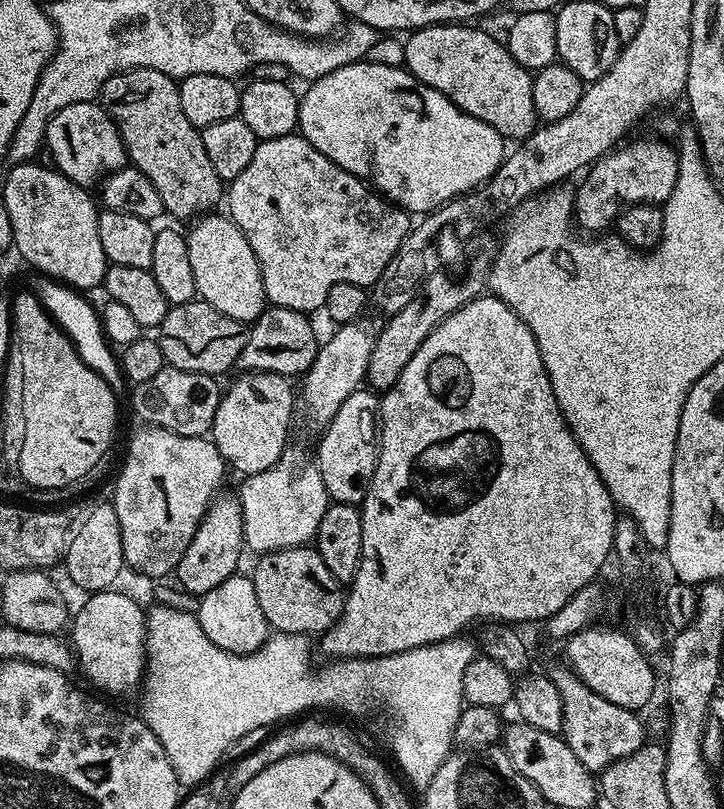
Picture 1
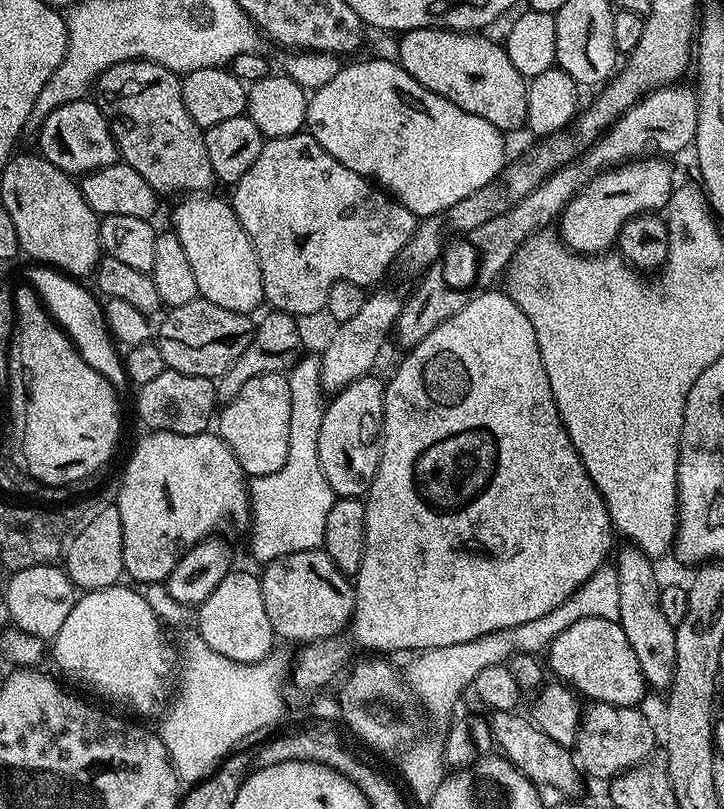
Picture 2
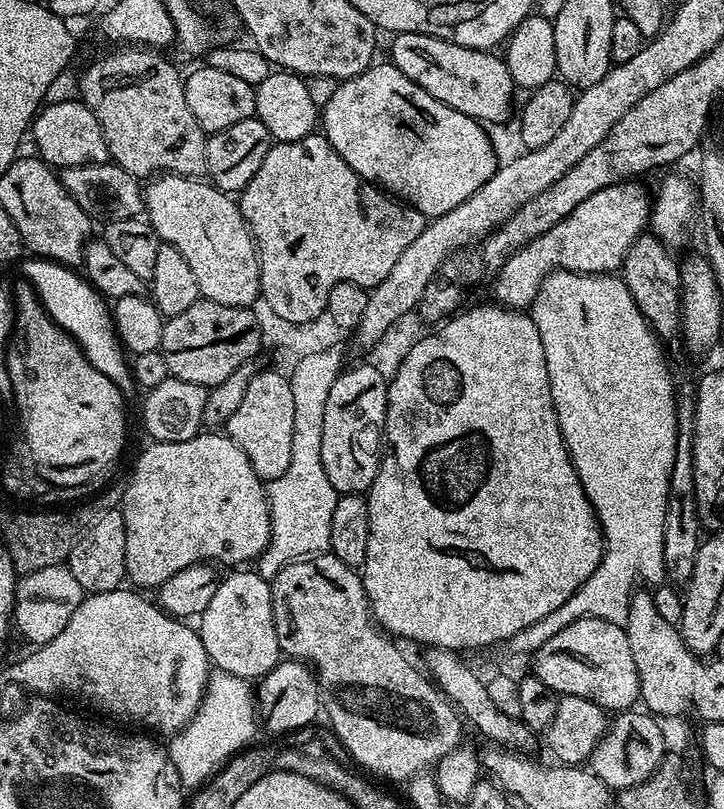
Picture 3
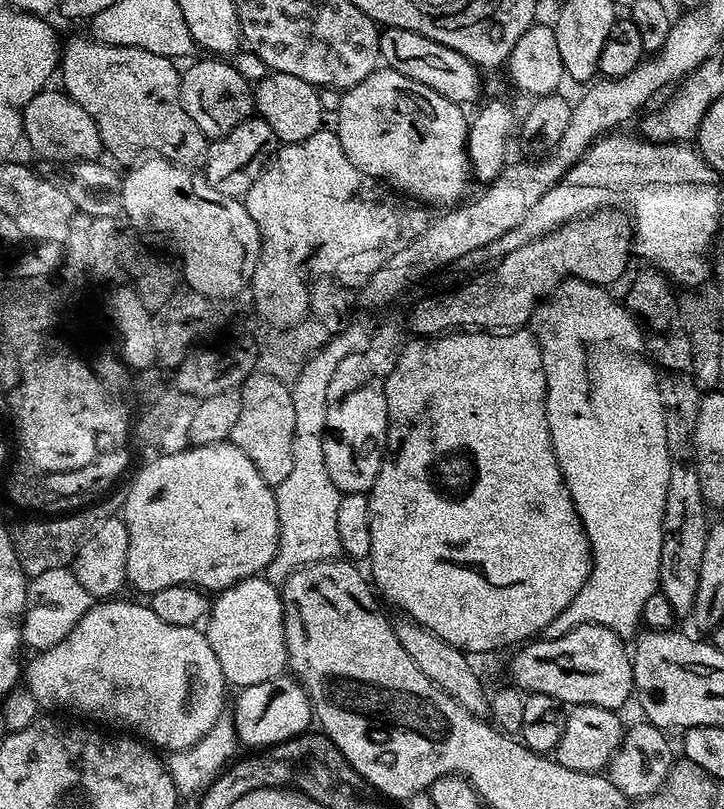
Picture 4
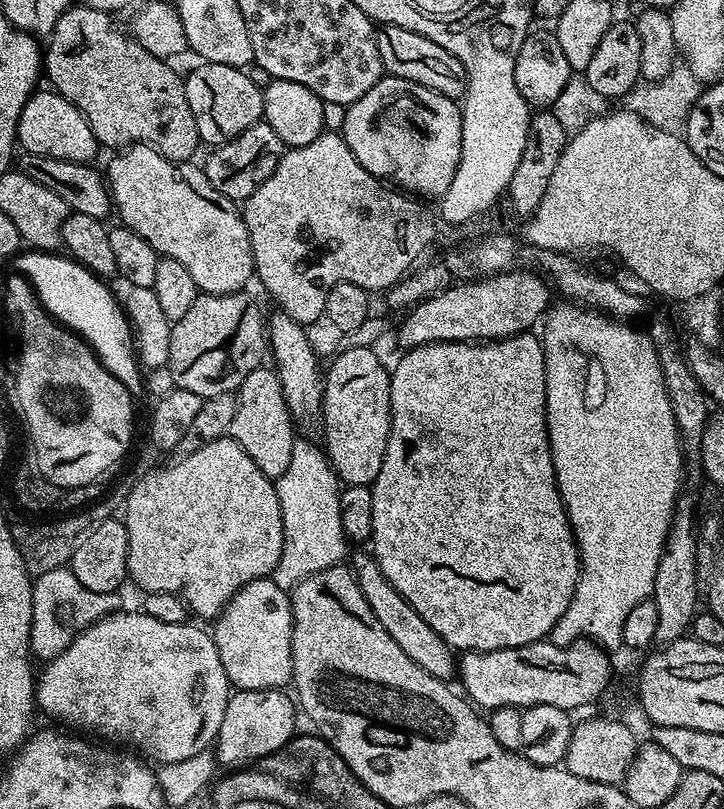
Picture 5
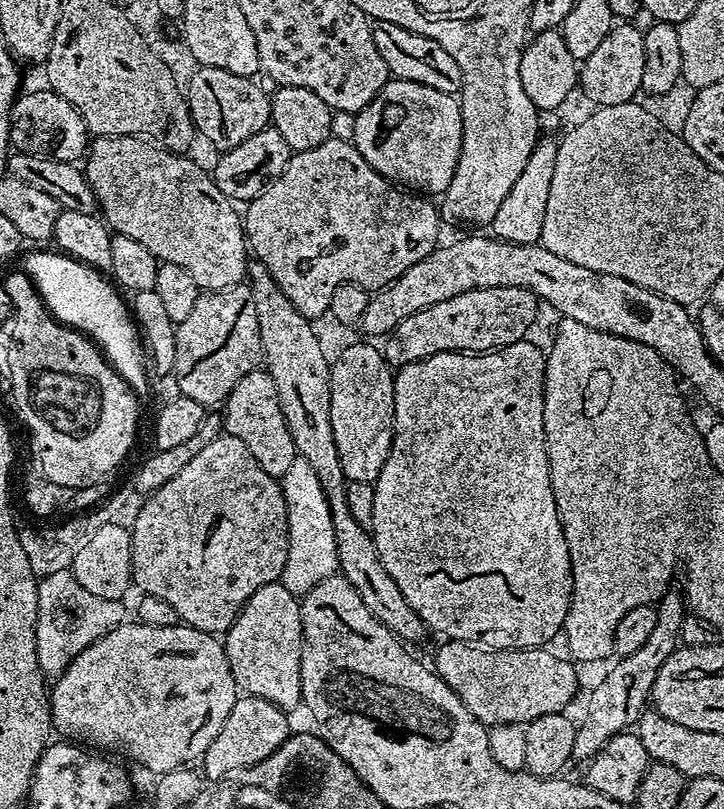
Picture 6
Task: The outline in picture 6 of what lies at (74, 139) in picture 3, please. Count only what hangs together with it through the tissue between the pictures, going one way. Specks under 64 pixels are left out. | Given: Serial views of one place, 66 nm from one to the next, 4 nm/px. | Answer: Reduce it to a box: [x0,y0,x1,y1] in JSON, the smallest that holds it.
[9,90,90,162]

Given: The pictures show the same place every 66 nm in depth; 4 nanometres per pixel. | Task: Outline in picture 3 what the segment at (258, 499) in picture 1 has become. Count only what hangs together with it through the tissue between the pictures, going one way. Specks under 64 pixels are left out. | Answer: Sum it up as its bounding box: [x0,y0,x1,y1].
[256,347,344,582]

